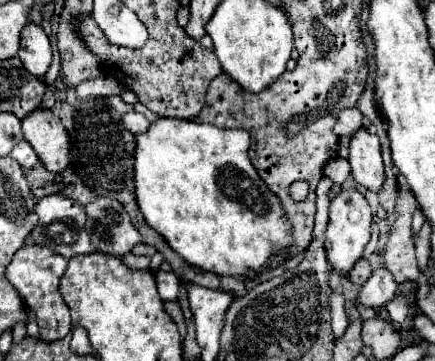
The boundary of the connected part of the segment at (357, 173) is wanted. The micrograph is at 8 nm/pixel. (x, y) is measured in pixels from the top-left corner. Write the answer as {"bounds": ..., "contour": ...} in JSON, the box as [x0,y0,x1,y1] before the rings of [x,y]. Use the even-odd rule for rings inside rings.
{"bounds":[350,128,384,192],"contour":[[[366,128],[358,130],[350,142],[352,176],[358,184],[372,192],[380,192],[384,184],[384,164],[380,156],[380,140]]]}

